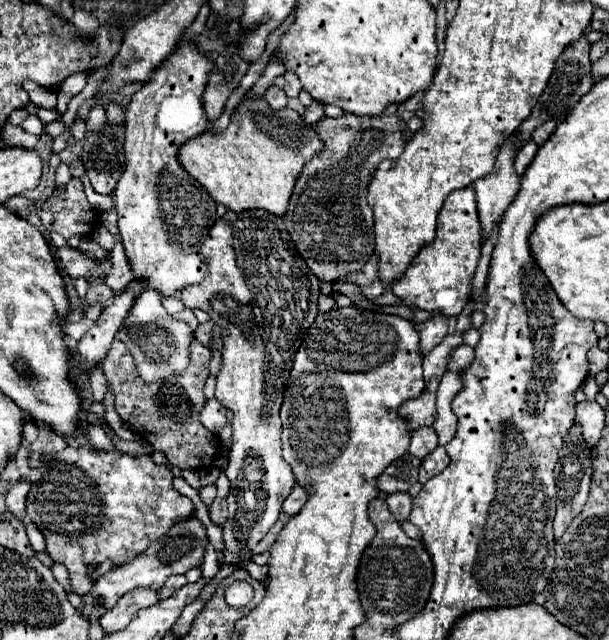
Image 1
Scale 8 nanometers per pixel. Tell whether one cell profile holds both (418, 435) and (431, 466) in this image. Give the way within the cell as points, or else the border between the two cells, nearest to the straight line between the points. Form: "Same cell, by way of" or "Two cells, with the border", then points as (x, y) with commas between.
Two cells, with the border (419, 461), (422, 458), (424, 458), (424, 456), (430, 454), (430, 452), (433, 452), (434, 448), (437, 448), (439, 446)

